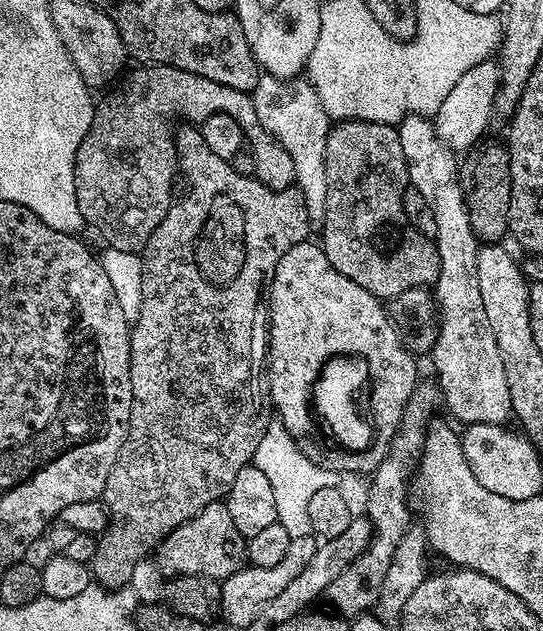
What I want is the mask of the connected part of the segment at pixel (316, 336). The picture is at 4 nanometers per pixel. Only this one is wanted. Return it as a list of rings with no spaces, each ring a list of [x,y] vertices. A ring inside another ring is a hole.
[[[304,241],[293,245],[281,261],[269,284],[269,334],[267,336],[267,361],[265,364],[265,386],[269,392],[274,414],[280,420],[311,419],[313,407],[309,402],[309,392],[323,370],[324,363],[337,355],[349,355],[364,359],[371,371],[371,417],[372,420],[403,418],[405,405],[421,378],[421,367],[416,356],[405,346],[404,336],[399,332],[387,315],[386,306],[357,281],[337,273],[325,257],[318,242]]]

